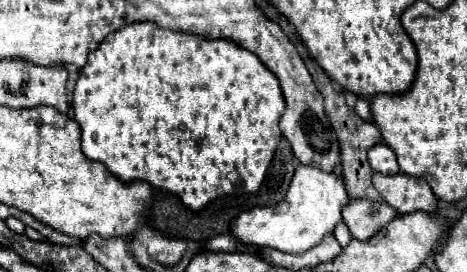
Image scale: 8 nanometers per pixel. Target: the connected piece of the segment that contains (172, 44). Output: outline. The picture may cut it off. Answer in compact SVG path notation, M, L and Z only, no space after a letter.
M140 23L140 25L128 25L116 33L110 33L104 37L104 41L88 53L88 63L80 71L80 77L76 81L76 89L72 95L72 109L74 119L78 121L82 129L82 153L88 159L96 159L106 165L106 169L116 175L122 181L148 181L150 185L158 189L166 189L170 193L176 193L184 205L198 211L210 201L222 197L222 195L236 195L236 193L256 193L264 181L264 175L270 167L270 161L274 157L274 151L282 139L282 133L278 129L278 121L284 113L286 101L280 93L280 83L272 75L270 69L246 49L240 49L234 41L204 41L204 37L192 37L190 33L172 33L172 29L156 29L156 25Z

